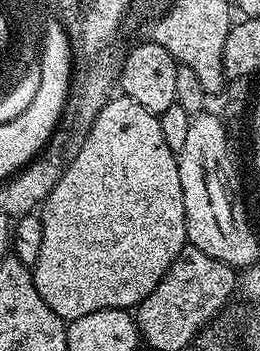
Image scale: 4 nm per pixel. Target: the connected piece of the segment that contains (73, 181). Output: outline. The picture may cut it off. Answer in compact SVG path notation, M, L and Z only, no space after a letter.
M114 97L109 104L95 117L91 129L80 140L81 148L77 156L68 160L66 169L59 177L55 189L46 197L39 214L43 225L43 246L39 248L39 257L36 263L32 264L31 270L35 289L43 301L47 301L49 308L56 313L60 319L72 321L83 317L87 313L102 311L108 307L119 307L122 309L133 309L140 305L163 281L163 277L171 269L171 265L179 257L179 253L187 246L185 238L185 210L183 209L183 185L179 181L179 169L177 168L177 157L167 141L163 141L163 129L161 120L153 115L143 105L124 97Z

